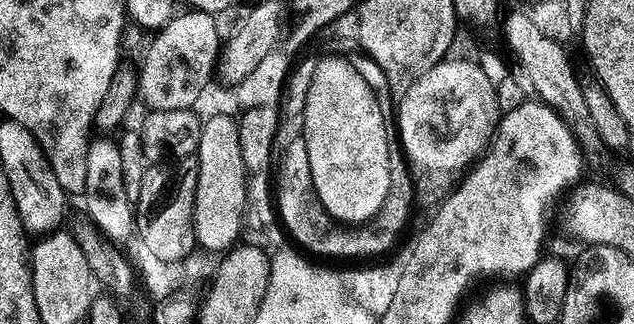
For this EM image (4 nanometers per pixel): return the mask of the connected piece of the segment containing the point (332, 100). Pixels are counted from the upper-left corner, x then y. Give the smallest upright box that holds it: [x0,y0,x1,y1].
[301,56,390,222]

